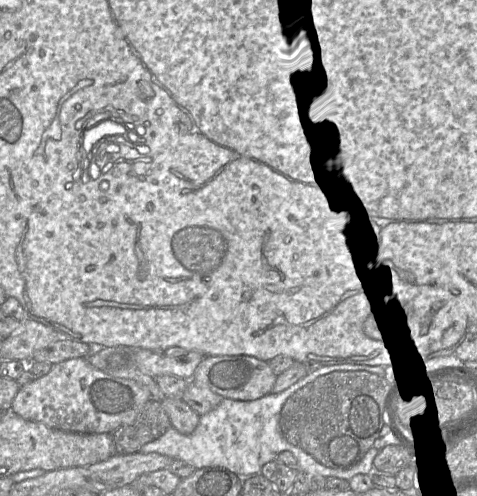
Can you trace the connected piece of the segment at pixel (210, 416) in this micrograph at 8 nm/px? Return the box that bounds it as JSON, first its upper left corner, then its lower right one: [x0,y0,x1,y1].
[140,365,383,478]

